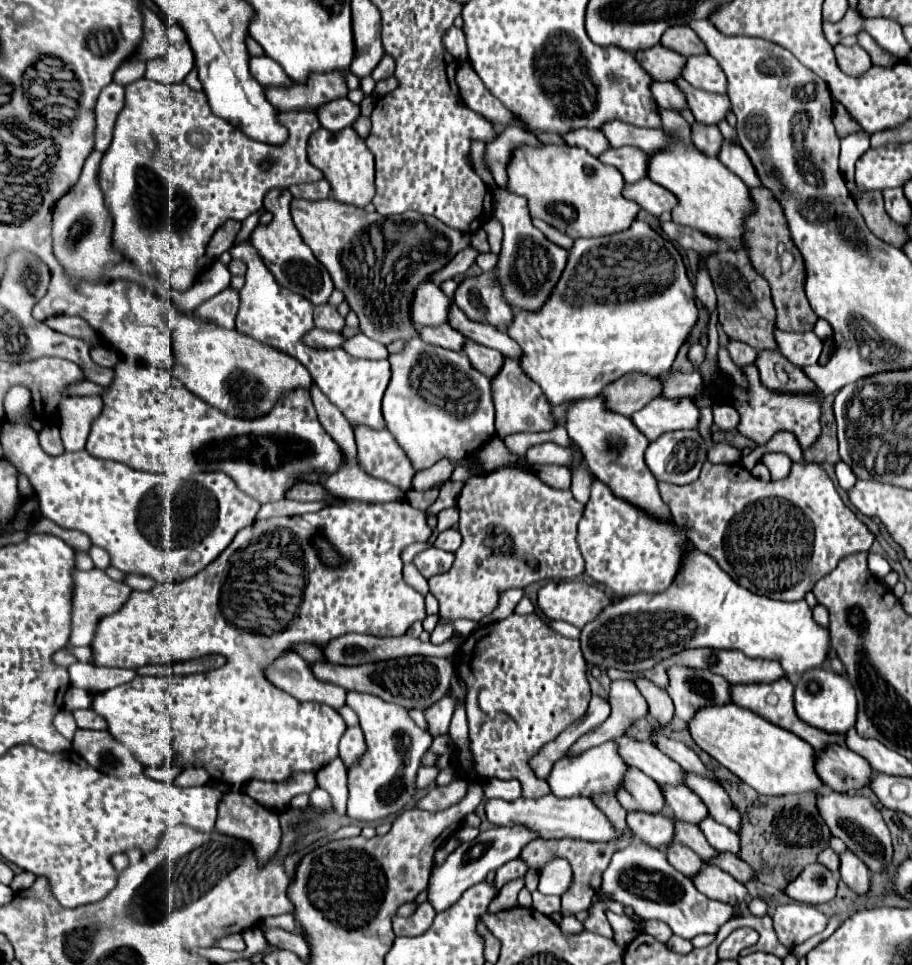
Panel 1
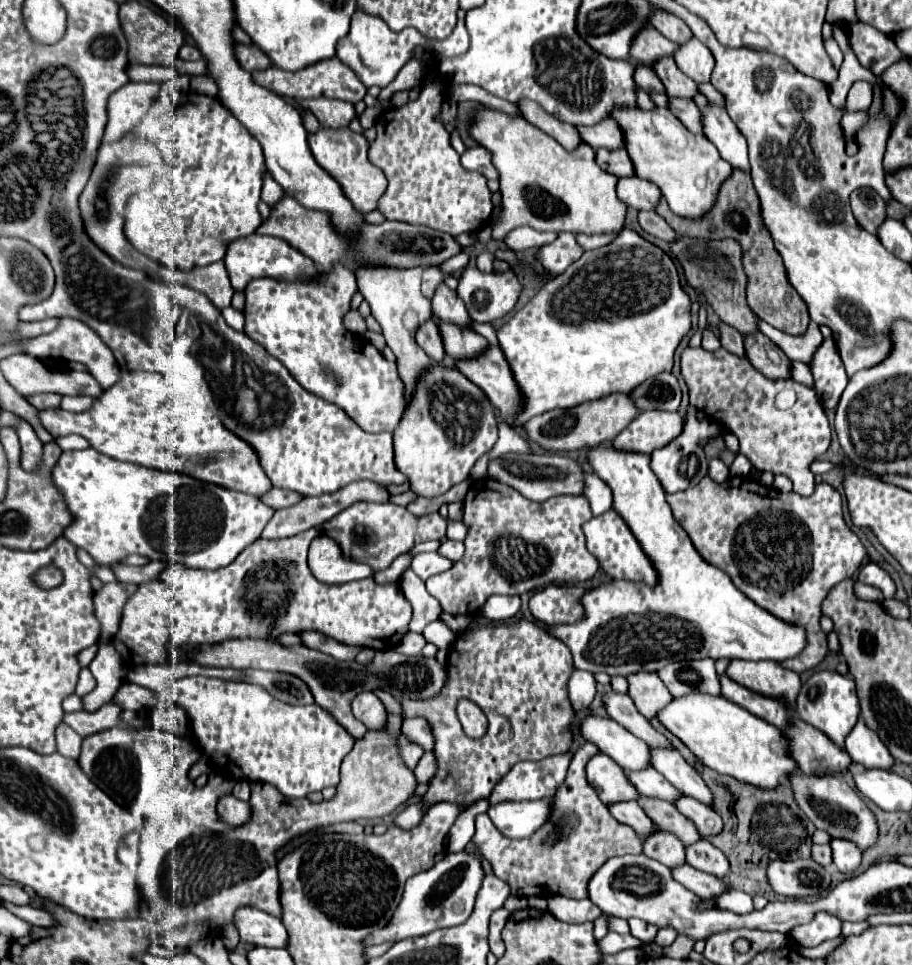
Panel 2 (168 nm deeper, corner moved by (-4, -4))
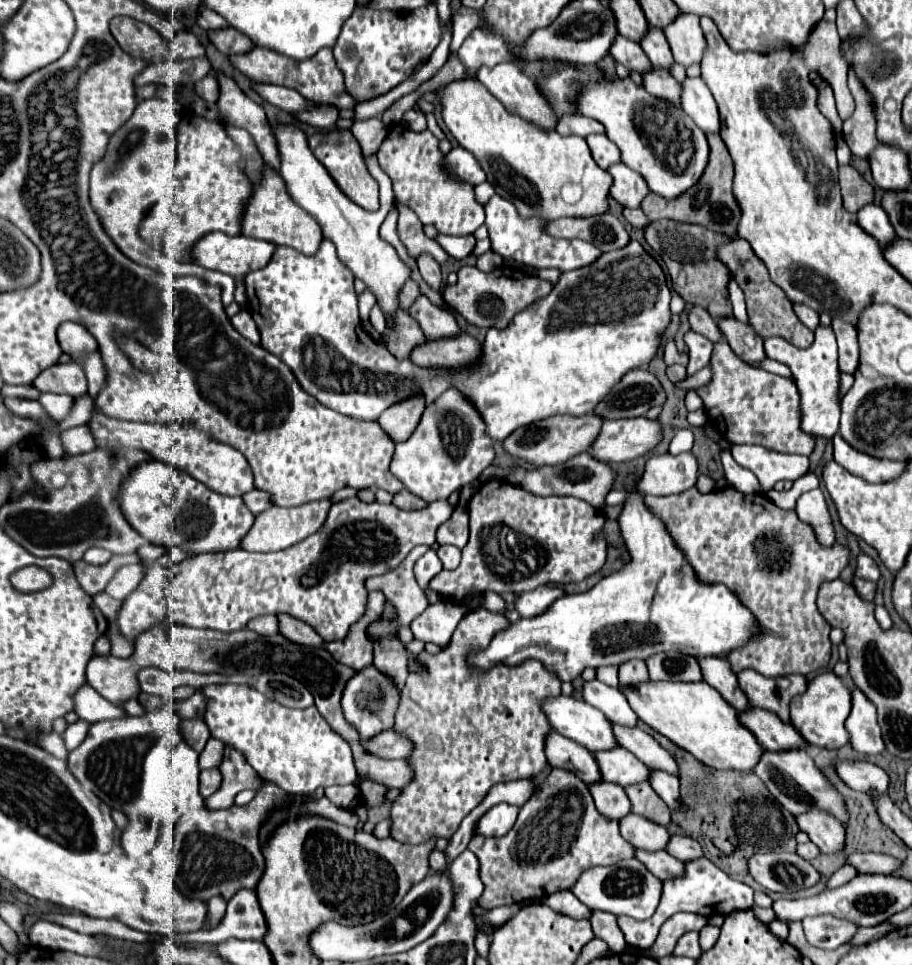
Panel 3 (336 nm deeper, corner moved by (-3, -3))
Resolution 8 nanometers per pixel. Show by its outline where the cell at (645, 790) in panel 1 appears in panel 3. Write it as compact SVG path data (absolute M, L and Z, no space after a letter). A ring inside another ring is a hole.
M552 731L546 737L546 757L552 767L570 769L586 785L602 781L594 755L586 747L572 743L572 739L564 739L562 735L556 735L556 731Z

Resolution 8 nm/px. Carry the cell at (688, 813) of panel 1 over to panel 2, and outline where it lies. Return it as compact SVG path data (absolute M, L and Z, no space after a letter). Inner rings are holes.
M643 768L627 774L627 780L635 786L635 790L643 796L657 796L661 800L673 802L673 796L677 796L677 788L673 788L665 776L661 776L653 768Z

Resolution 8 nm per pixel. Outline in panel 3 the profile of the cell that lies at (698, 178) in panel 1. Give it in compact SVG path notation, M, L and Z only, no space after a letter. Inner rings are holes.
M606 77L600 83L590 83L582 89L582 93L578 97L578 105L580 105L580 113L584 117L598 119L606 127L606 137L618 145L618 149L622 153L622 163L628 165L630 169L638 171L654 193L658 193L666 199L676 199L678 195L684 195L684 191L688 191L688 187L696 185L696 179L700 179L700 175L704 173L704 167L708 165L708 155L710 155L706 135L684 115L684 111L676 109L668 101L648 95L648 91L634 85L632 79L618 79L618 77L608 79ZM678 113L684 115L684 119L678 119L680 127L690 131L688 143L692 145L692 155L690 155L688 163L684 163L686 167L678 165L676 151L674 151L674 139L668 139L670 133L660 131L662 125L658 123L660 119L678 117ZM644 121L652 121L648 125L650 129L644 129Z

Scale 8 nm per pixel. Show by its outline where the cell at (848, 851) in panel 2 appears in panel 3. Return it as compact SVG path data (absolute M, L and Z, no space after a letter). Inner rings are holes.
M814 807L812 811L798 815L796 821L798 821L800 829L808 833L810 841L814 841L824 855L840 853L844 849L846 829L842 827L842 823L838 819L830 817L828 813Z

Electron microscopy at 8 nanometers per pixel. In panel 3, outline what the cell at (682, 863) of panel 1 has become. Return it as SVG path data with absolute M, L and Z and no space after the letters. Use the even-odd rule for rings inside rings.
M634 813L620 819L620 833L630 845L642 851L664 851L670 839L666 827L656 825L650 819L644 819Z

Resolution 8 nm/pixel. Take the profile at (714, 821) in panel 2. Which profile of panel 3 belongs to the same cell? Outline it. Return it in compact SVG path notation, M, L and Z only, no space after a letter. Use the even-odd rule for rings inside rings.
M652 771L650 785L660 795L660 799L666 801L666 805L672 811L676 811L676 807L680 807L680 783L678 783L678 777L668 775L664 771Z

